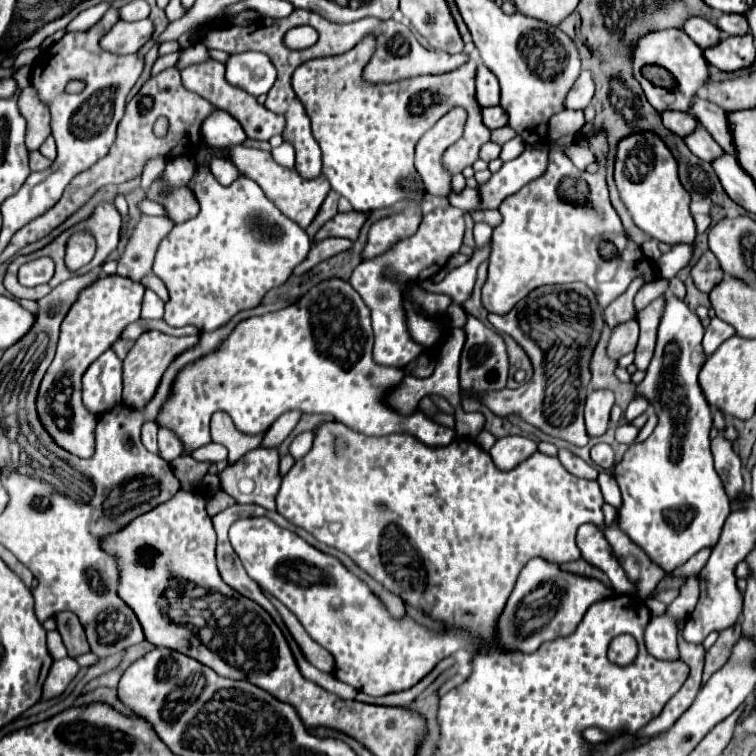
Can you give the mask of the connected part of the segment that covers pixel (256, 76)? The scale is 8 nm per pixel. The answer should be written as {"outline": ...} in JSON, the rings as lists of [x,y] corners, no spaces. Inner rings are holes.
{"outline":[[[238,53],[226,61],[226,79],[230,85],[260,97],[274,85],[276,69],[264,53]]]}

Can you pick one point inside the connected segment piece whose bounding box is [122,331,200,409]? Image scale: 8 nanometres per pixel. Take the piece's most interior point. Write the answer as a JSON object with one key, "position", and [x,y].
{"position":[147,361]}

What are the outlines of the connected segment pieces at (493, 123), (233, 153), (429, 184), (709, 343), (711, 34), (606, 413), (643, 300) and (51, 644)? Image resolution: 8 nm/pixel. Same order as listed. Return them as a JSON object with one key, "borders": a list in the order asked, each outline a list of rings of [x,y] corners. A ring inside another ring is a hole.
{"borders":[[[[500,105],[482,109],[482,115],[484,115],[484,125],[486,125],[488,129],[492,129],[492,131],[508,125],[508,115],[504,113],[504,109],[502,109]]],[[[234,145],[234,147],[226,147],[224,149],[228,159],[234,163],[234,167],[238,169],[238,173],[242,177],[248,177],[252,181],[256,181],[262,191],[270,197],[270,201],[274,205],[278,205],[278,209],[282,213],[286,213],[292,221],[300,223],[302,227],[308,227],[310,221],[314,219],[314,215],[318,213],[322,201],[326,199],[328,191],[330,191],[330,185],[328,181],[324,181],[324,177],[316,177],[312,181],[304,181],[298,177],[298,173],[292,169],[286,169],[286,167],[280,167],[270,153],[264,153],[264,151],[258,151],[258,149],[248,149],[244,145]]],[[[456,107],[446,113],[416,145],[416,169],[424,179],[426,191],[432,195],[450,193],[450,173],[442,167],[442,151],[448,149],[458,137],[462,137],[467,113]]],[[[712,317],[710,325],[704,333],[704,341],[702,341],[702,347],[704,347],[706,355],[712,355],[718,349],[718,345],[722,345],[732,335],[734,335],[734,327],[730,323],[726,323],[718,317]]],[[[692,17],[686,21],[684,25],[684,31],[688,33],[688,37],[692,37],[692,41],[696,41],[696,45],[700,45],[704,51],[718,45],[722,41],[722,31],[706,21],[706,19],[700,19],[700,17]]],[[[600,389],[600,391],[588,393],[586,407],[584,407],[584,419],[586,419],[586,431],[590,437],[606,433],[612,405],[614,405],[614,393],[612,391]]],[[[658,277],[656,281],[646,283],[646,285],[636,293],[636,299],[634,299],[636,311],[640,311],[640,309],[644,309],[646,305],[650,305],[654,299],[662,297],[666,291],[668,291],[668,281],[662,279],[662,277]]],[[[57,630],[47,632],[47,648],[54,661],[68,656],[67,649]]]]}

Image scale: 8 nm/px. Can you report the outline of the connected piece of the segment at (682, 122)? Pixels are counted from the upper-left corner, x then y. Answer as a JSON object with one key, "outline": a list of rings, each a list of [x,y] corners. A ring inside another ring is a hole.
{"outline":[[[678,111],[676,113],[662,113],[662,121],[672,133],[676,133],[680,137],[686,137],[688,133],[692,133],[698,127],[696,117],[692,113],[678,113]]]}

